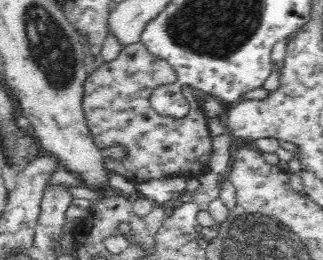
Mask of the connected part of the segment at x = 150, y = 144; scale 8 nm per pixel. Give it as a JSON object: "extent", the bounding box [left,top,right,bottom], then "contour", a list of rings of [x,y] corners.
{"extent":[81,42,212,183],"contour":[[[141,42],[126,45],[124,51],[116,61],[107,61],[98,66],[90,74],[84,83],[83,100],[81,101],[84,110],[87,126],[92,139],[100,149],[112,147],[114,143],[122,143],[128,147],[126,160],[119,162],[116,159],[104,157],[104,167],[112,170],[114,174],[127,177],[134,183],[150,181],[168,177],[168,175],[202,175],[208,169],[210,157],[212,155],[212,136],[206,126],[206,115],[196,102],[198,91],[191,86],[183,87],[184,97],[188,102],[189,111],[184,117],[170,117],[160,115],[153,110],[149,97],[152,90],[162,87],[162,85],[174,85],[178,83],[175,69],[168,65],[163,57],[156,57],[148,51]]]}

